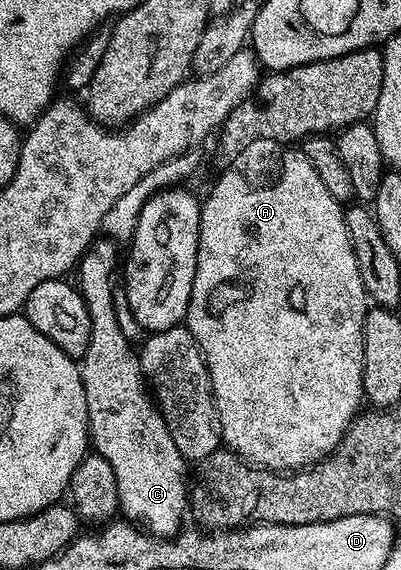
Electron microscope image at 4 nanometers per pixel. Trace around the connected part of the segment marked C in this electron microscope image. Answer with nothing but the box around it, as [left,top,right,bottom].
[76,241,188,538]

